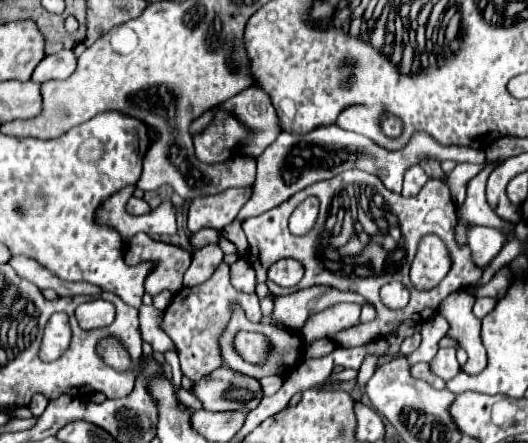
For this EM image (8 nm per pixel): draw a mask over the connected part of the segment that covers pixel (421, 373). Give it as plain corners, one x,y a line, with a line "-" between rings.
420,362
420,364
412,366
412,376
416,376
416,378
428,382
430,386
434,386
434,388
438,388
438,390
446,386
446,382
430,370
430,364
428,364
428,362

